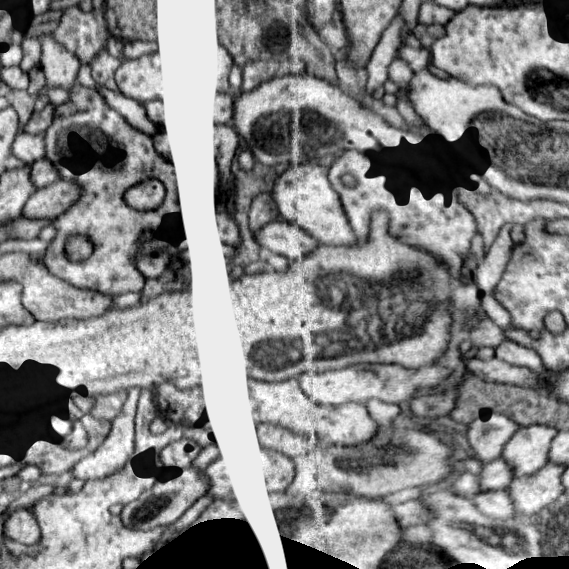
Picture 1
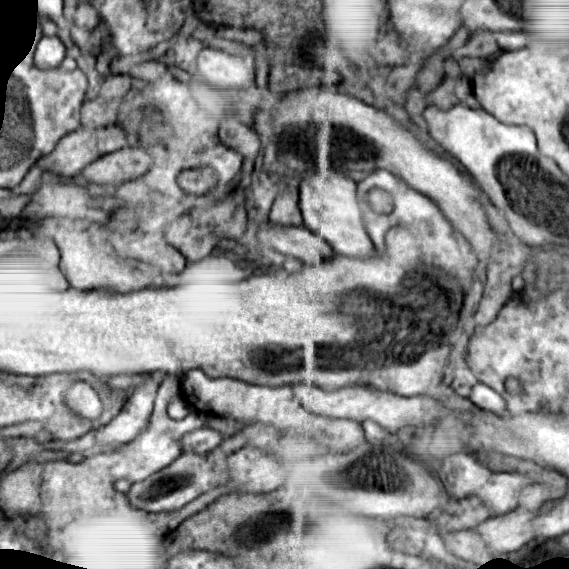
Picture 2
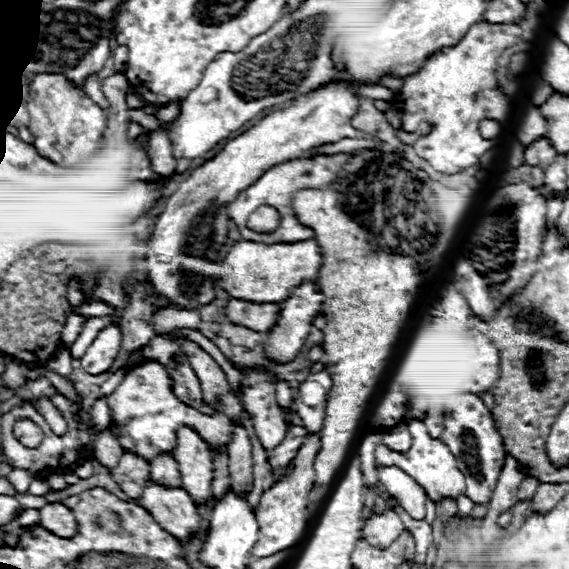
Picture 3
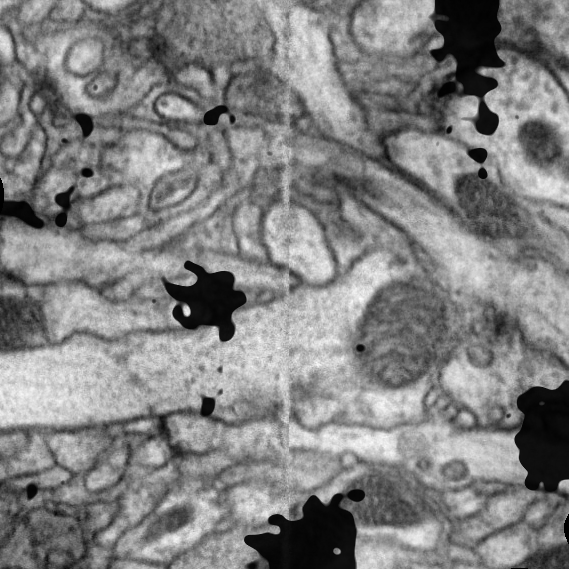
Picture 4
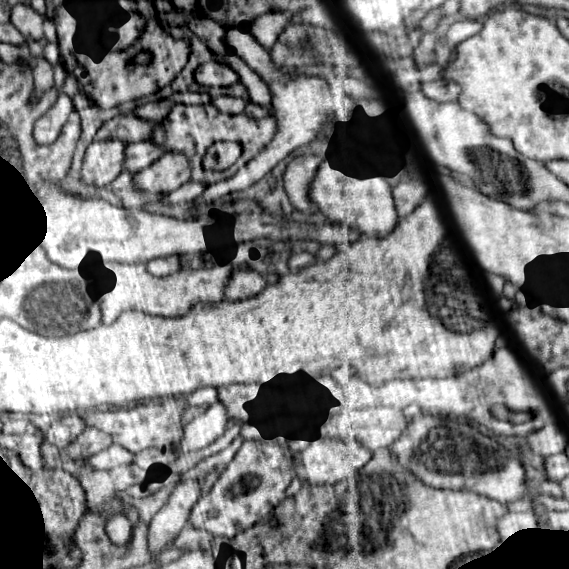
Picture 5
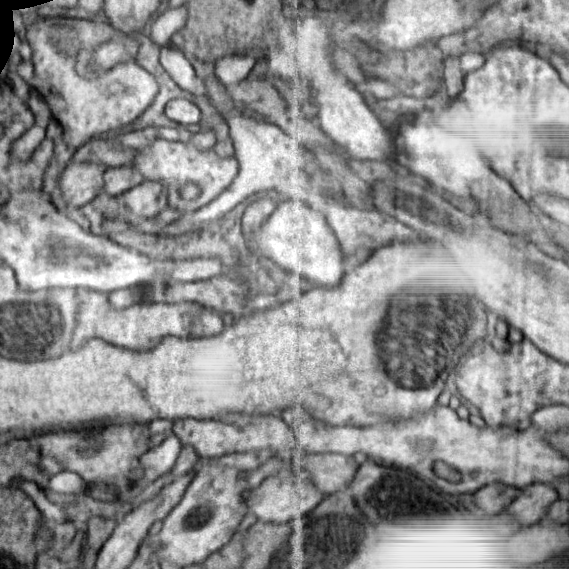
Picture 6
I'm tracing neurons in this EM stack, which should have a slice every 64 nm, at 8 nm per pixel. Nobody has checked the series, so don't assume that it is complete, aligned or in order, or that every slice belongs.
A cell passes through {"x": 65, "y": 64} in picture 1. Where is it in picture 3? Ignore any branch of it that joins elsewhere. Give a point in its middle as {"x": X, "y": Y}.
{"x": 56, "y": 451}

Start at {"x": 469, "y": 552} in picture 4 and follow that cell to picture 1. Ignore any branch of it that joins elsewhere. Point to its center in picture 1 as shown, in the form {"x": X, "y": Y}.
{"x": 465, "y": 484}

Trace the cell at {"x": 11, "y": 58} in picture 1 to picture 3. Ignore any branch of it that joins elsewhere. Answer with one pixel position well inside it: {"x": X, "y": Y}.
{"x": 21, "y": 478}

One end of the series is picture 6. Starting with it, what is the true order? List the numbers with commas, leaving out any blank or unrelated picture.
6, 5, 4, 3, 2, 1

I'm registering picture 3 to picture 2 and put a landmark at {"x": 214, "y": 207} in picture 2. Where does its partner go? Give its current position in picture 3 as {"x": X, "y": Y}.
{"x": 249, "y": 388}

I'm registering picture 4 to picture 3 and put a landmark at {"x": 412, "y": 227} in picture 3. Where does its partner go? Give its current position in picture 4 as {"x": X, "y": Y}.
{"x": 378, "y": 362}

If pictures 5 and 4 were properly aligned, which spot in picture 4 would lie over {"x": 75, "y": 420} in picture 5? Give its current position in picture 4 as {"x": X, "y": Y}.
{"x": 21, "y": 437}

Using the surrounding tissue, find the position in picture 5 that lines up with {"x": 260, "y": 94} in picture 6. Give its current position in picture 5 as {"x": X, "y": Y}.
{"x": 300, "y": 46}

